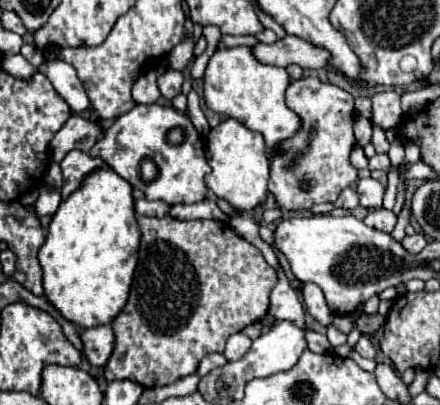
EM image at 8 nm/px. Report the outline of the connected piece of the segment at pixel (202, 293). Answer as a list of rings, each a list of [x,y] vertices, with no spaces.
[[[166,215],[162,219],[138,217],[138,227],[142,231],[140,259],[128,301],[112,321],[116,345],[104,365],[104,377],[106,381],[130,379],[142,387],[158,387],[196,373],[206,355],[224,353],[228,335],[262,321],[268,313],[270,291],[276,285],[276,271],[266,263],[258,247],[242,239],[222,221],[180,221]]]

